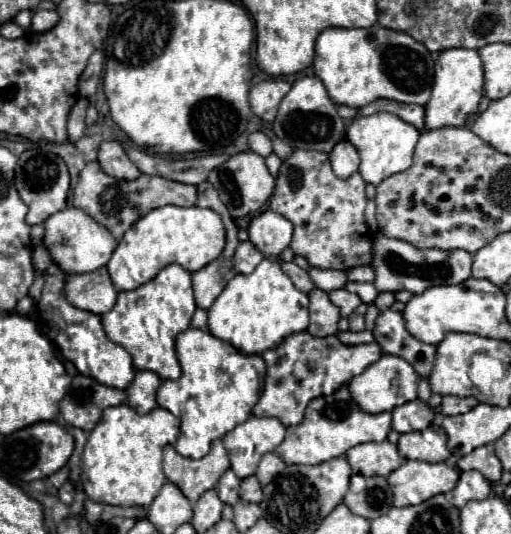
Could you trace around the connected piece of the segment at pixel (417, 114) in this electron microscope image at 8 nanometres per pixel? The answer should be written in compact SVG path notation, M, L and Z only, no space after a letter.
M377 100L377 102L371 102L365 108L361 108L359 116L383 112L383 110L399 116L401 120L405 120L409 124L413 124L417 130L425 130L425 108L417 106L417 104L401 104L401 102L393 102L393 100Z

